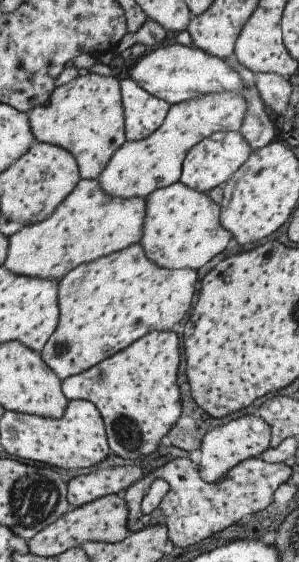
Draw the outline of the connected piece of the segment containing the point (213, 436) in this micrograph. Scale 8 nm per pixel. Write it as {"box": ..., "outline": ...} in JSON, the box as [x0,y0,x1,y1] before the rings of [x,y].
{"box":[198,414,271,483],"outline":[[[256,414],[244,415],[212,429],[204,435],[200,445],[200,463],[198,472],[200,478],[207,483],[220,481],[230,469],[249,458],[259,458],[264,451],[271,448],[270,427]]]}

